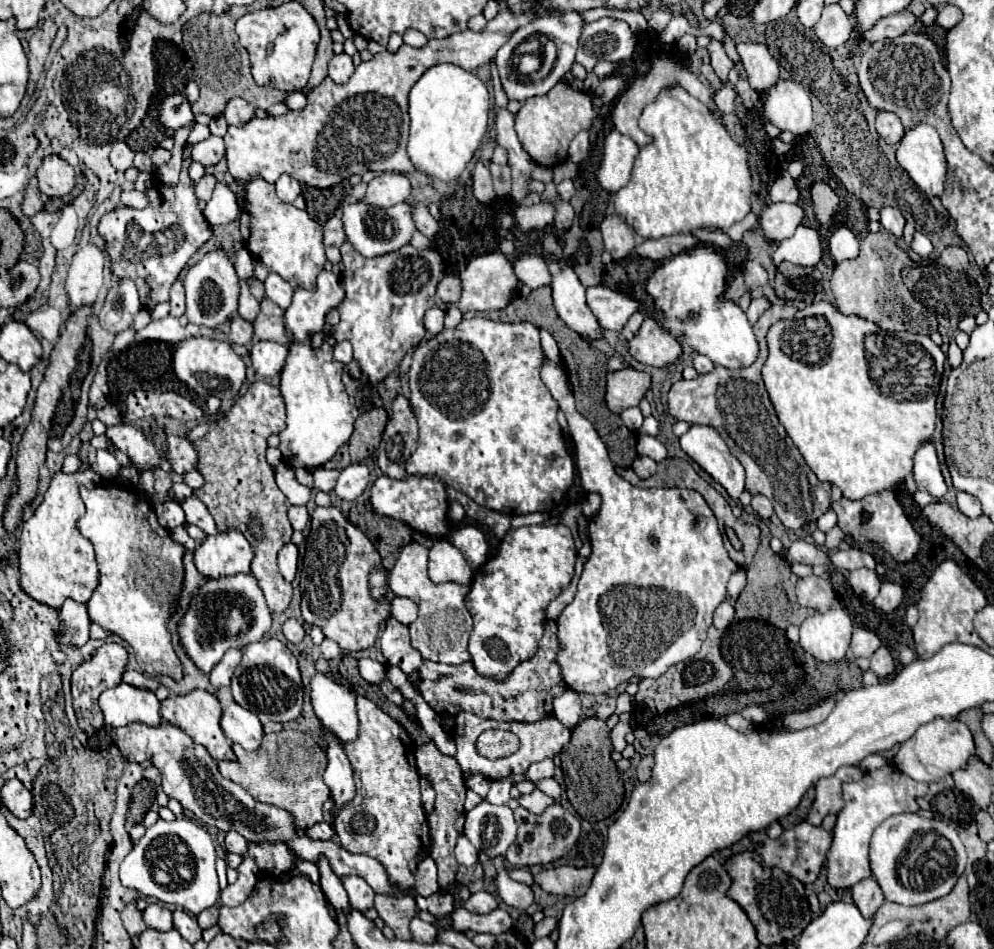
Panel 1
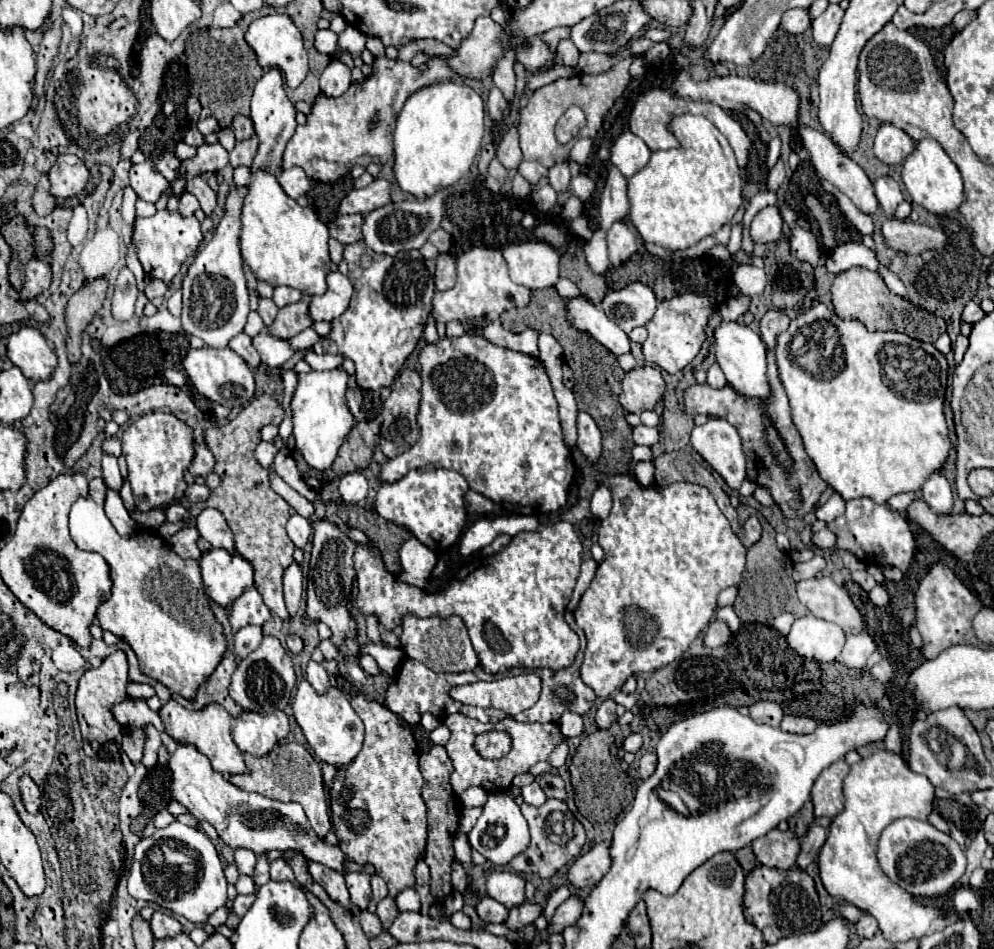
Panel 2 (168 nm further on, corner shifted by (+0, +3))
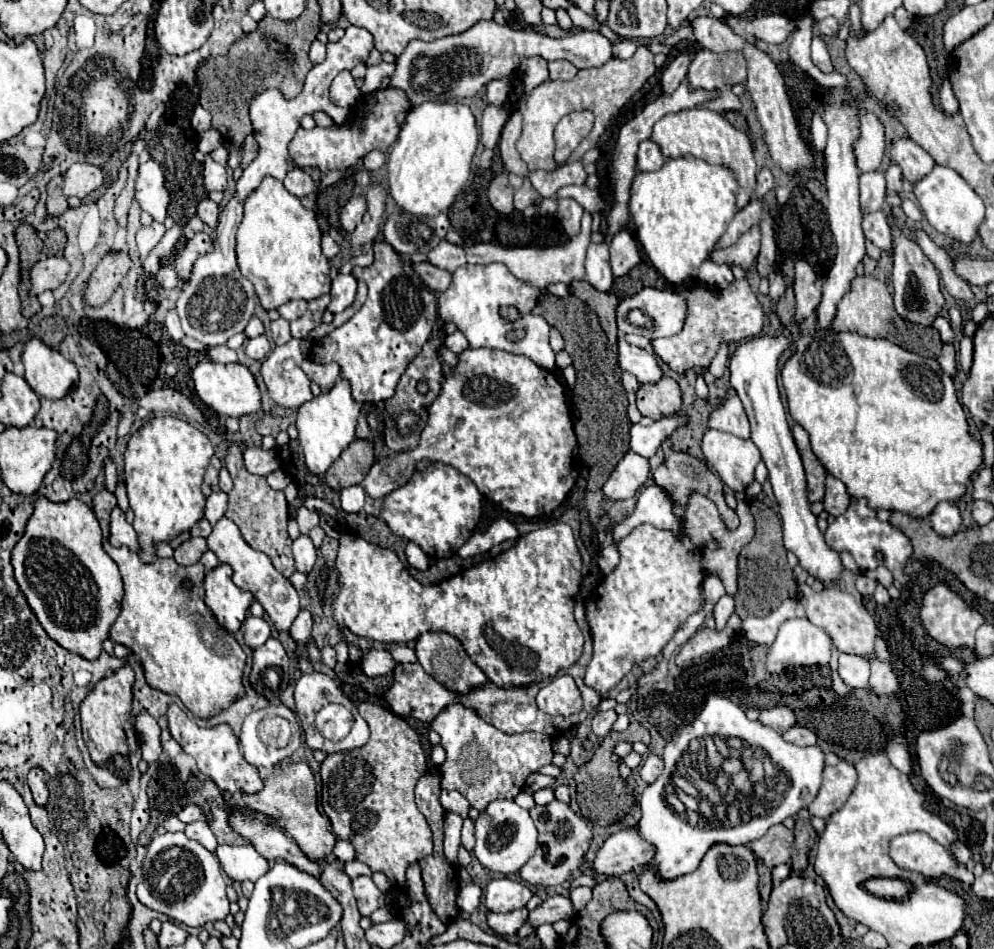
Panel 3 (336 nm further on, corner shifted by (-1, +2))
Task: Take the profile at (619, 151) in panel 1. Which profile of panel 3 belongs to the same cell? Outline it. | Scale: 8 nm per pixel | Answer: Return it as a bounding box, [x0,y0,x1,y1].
[637,141,665,171]

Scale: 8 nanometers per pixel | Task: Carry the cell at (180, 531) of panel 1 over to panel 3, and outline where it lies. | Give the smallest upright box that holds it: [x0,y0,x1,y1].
[173,537,207,565]

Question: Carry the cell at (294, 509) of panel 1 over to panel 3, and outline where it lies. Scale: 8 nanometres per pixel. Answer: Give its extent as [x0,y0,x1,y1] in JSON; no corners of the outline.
[293,535,317,573]

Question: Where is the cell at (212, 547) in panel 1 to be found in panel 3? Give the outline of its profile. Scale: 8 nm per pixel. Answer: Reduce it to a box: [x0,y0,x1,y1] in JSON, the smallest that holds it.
[205,563,251,633]

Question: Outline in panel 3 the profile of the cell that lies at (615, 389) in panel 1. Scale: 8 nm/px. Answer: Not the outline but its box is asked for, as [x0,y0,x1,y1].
[635,377,681,419]

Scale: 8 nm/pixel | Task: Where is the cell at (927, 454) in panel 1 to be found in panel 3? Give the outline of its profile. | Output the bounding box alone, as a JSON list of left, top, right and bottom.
[929,501,961,537]

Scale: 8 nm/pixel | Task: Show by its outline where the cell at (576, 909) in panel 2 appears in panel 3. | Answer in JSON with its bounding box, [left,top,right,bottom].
[569,887,591,913]

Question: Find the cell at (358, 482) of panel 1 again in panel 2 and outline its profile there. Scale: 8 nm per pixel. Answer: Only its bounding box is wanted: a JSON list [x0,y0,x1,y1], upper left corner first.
[338,472,368,504]

